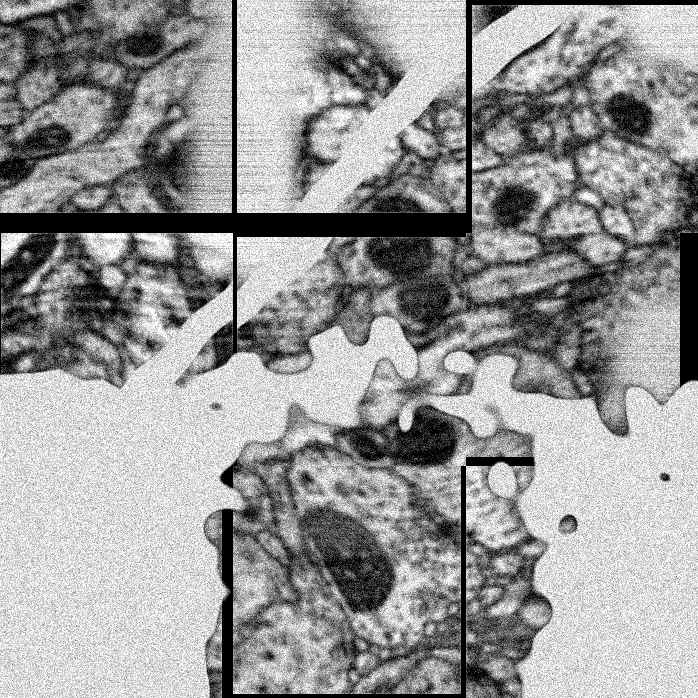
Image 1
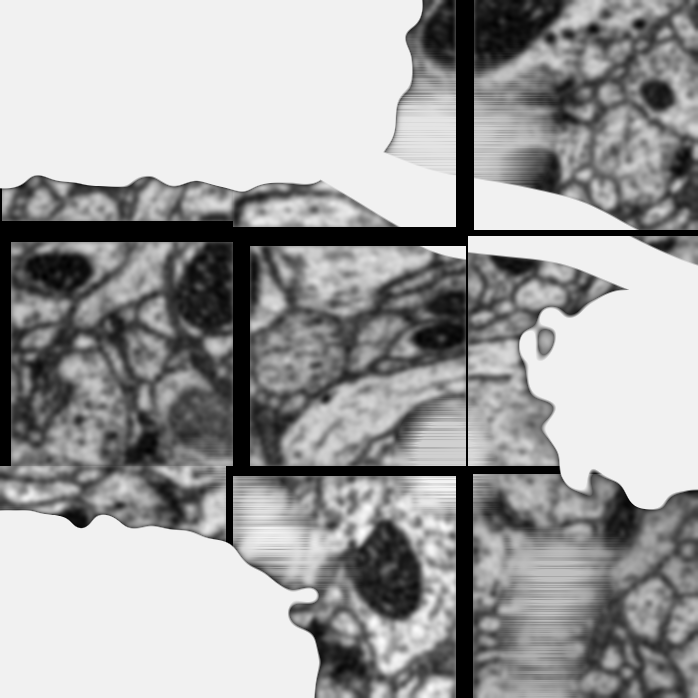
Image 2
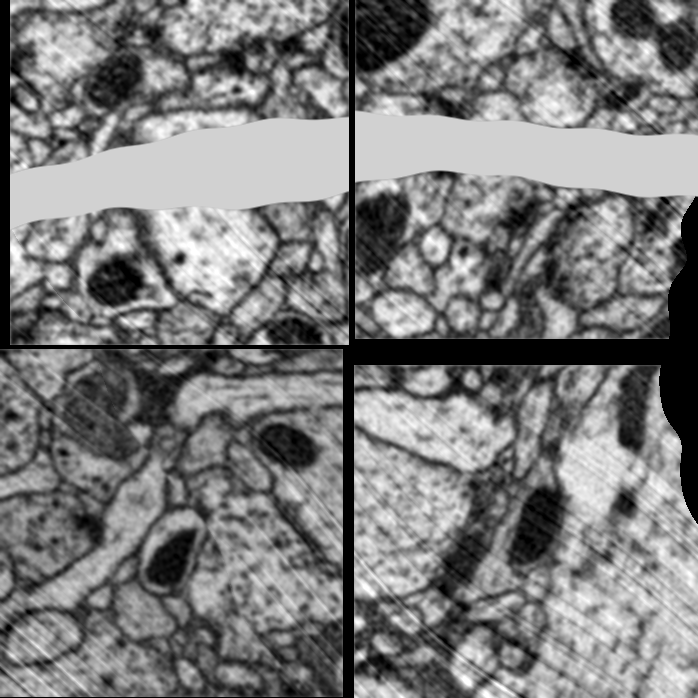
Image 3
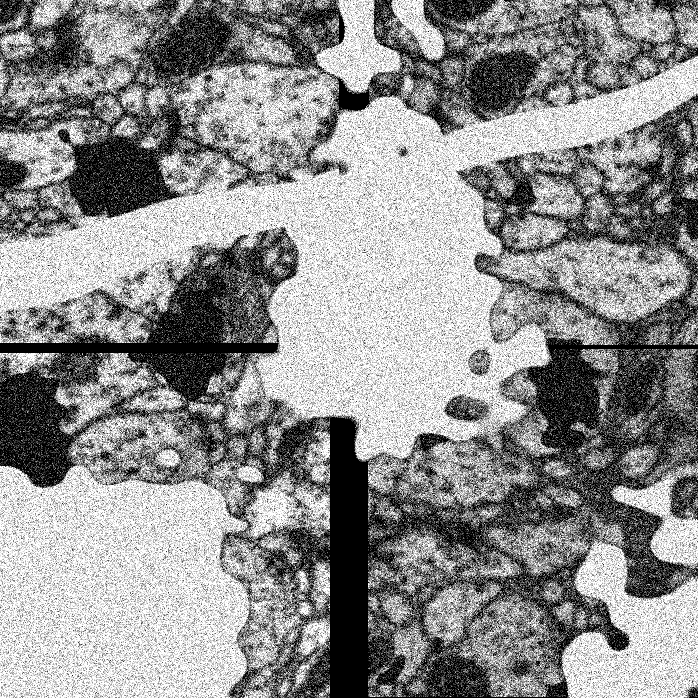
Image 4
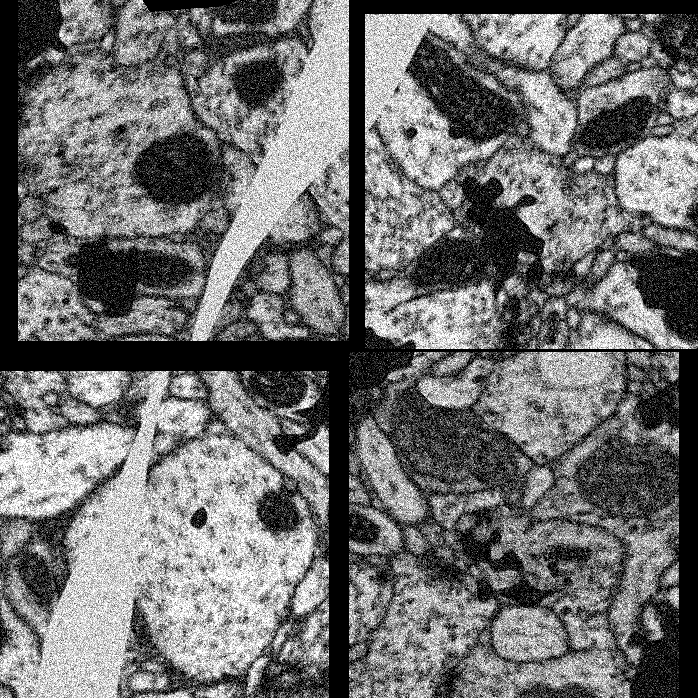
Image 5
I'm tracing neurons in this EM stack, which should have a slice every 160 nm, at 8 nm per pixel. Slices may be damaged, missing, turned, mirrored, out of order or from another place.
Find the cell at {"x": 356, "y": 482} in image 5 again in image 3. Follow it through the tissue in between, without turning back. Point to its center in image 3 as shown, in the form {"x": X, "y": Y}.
{"x": 161, "y": 452}

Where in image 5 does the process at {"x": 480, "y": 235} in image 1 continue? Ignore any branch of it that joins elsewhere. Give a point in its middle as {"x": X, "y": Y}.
{"x": 95, "y": 384}

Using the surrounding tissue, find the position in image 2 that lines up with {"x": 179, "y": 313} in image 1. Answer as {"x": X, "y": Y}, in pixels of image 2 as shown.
{"x": 196, "y": 427}

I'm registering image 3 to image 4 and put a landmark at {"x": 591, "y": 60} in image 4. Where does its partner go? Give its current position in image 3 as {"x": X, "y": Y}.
{"x": 471, "y": 195}

